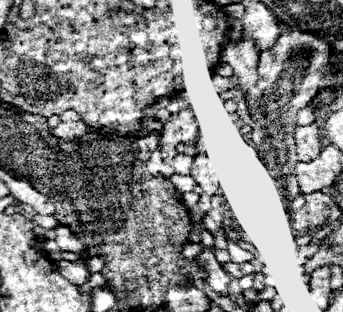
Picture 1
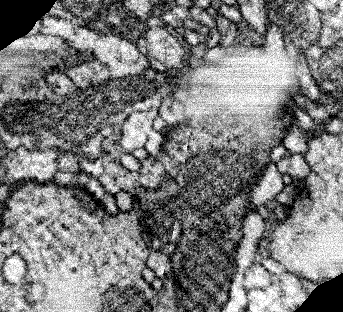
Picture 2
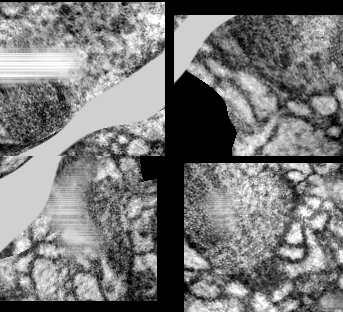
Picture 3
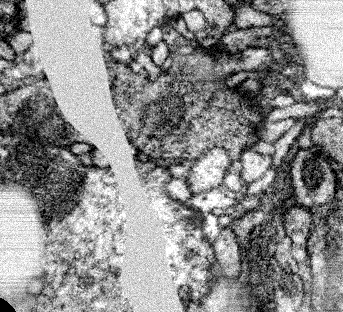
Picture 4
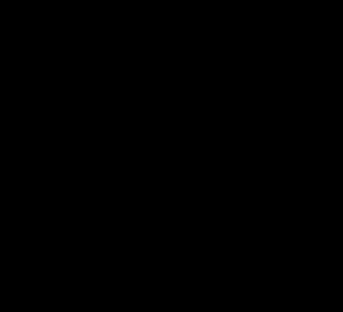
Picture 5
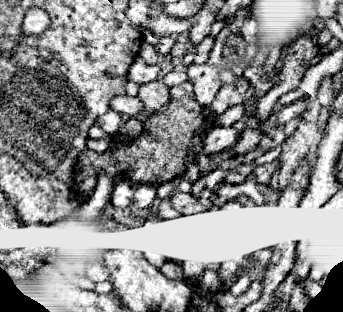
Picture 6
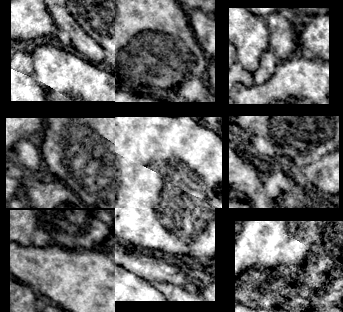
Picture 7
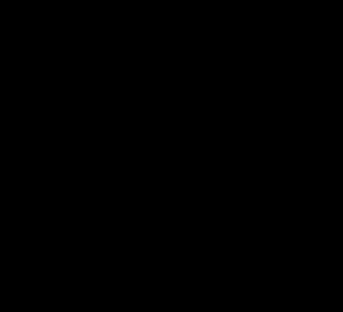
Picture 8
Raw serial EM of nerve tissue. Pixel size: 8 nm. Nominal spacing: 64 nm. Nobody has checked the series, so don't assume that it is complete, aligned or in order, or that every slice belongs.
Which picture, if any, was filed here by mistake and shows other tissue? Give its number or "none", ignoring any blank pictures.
7

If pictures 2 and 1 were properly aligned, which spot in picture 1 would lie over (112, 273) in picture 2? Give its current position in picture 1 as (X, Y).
(87, 86)

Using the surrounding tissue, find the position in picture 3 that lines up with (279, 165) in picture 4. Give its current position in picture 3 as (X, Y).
(106, 292)

